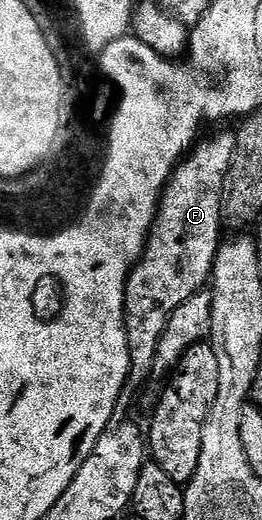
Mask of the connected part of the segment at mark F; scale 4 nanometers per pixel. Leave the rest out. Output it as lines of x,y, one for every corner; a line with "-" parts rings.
215,134
212,138
196,141
183,161
176,166
163,190
163,199
159,201
159,213
155,215
155,223
151,225
151,235
147,238
147,247
139,257
139,262
127,277
127,303
125,304
125,328
131,333
131,338
147,338
143,346
135,346
135,362
139,366
131,369
127,381
131,386
142,387
147,382
143,370
147,370
147,354
151,350
157,352
157,344
161,332
165,332
165,324
169,324
169,316
177,304
185,304
189,296
196,290
206,287
211,277
211,269
215,263
215,253
219,251
221,235
219,230
223,225
223,185
233,160
235,151
235,135

